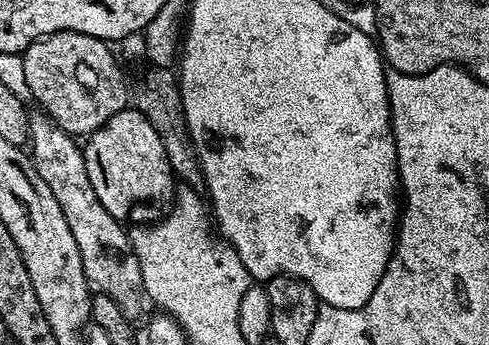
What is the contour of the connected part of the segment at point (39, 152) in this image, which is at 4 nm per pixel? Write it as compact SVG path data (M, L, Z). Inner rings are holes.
M46 114L32 115L29 120L29 155L34 163L37 174L41 174L41 178L45 178L45 186L49 186L49 190L53 190L53 198L57 198L57 203L61 206L61 214L65 214L65 222L69 222L69 231L73 234L73 239L77 241L77 250L81 252L81 266L85 268L85 278L88 284L96 293L103 293L113 298L117 302L117 306L121 308L121 312L128 320L135 322L143 312L143 304L145 305L145 293L143 291L143 279L141 278L141 266L137 262L137 254L131 245L131 237L128 229L117 218L113 218L113 214L109 214L109 210L105 210L105 206L101 206L101 202L97 202L97 194L93 194L93 182L89 182L89 170L85 170L85 158L83 157L83 148L78 144L76 137L70 132L62 132L55 123L51 121L51 117Z

